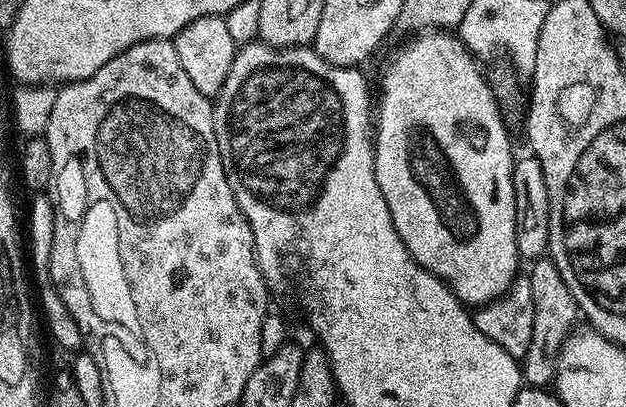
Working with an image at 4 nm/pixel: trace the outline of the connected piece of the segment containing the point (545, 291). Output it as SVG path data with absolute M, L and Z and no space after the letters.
M543 257L533 260L531 267L534 268L528 272L528 278L532 285L532 306L536 314L532 320L532 346L521 359L520 366L522 378L529 386L546 389L553 384L562 346L575 330L574 322L580 319L580 312L576 297L572 297L572 289L564 285L564 277L560 277L560 269L556 267L553 259Z

